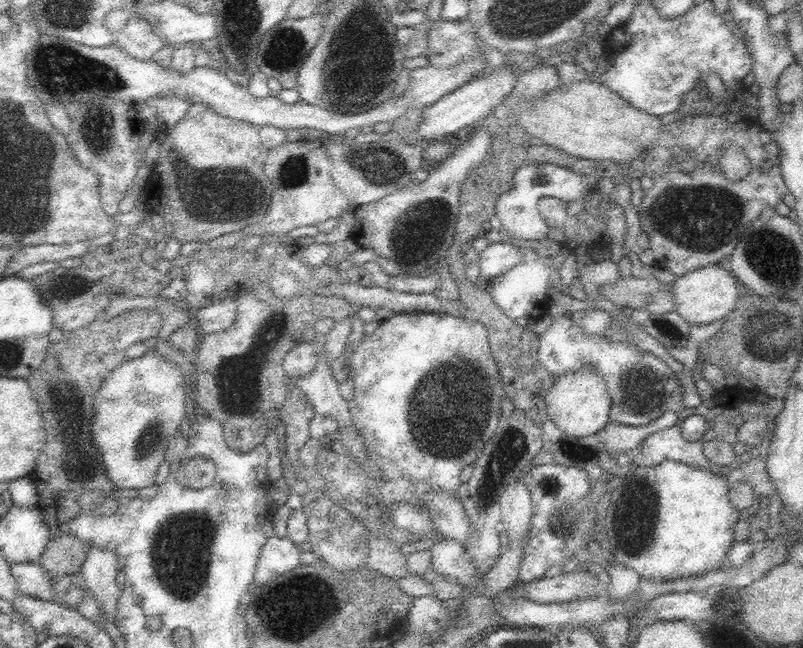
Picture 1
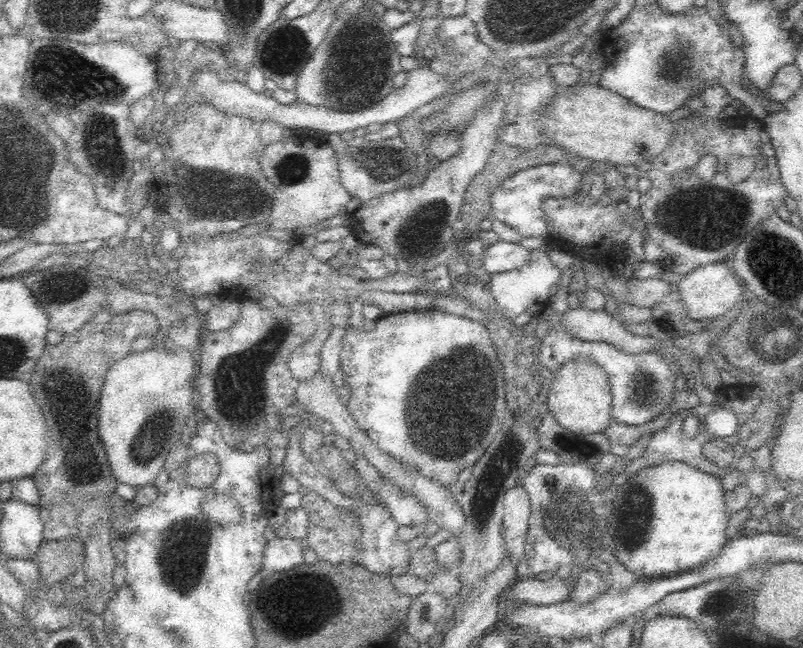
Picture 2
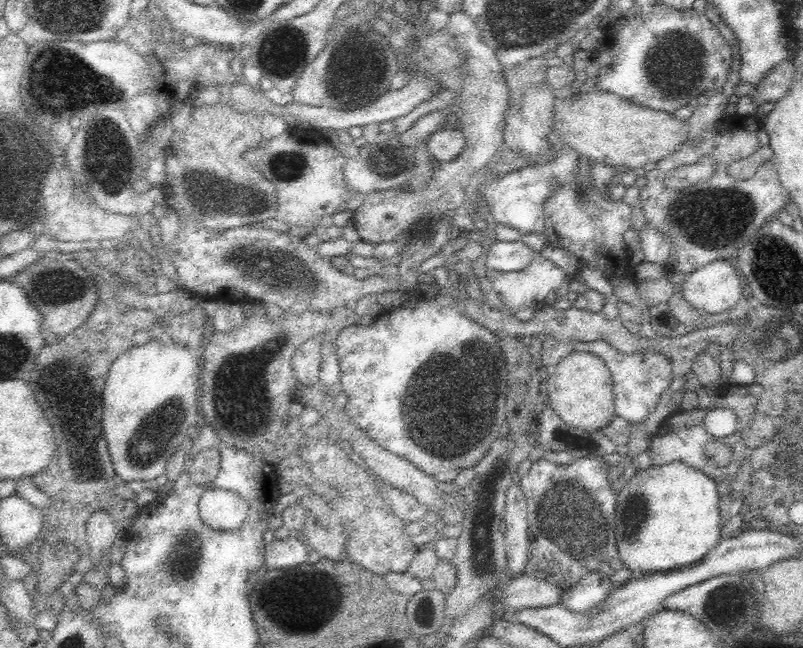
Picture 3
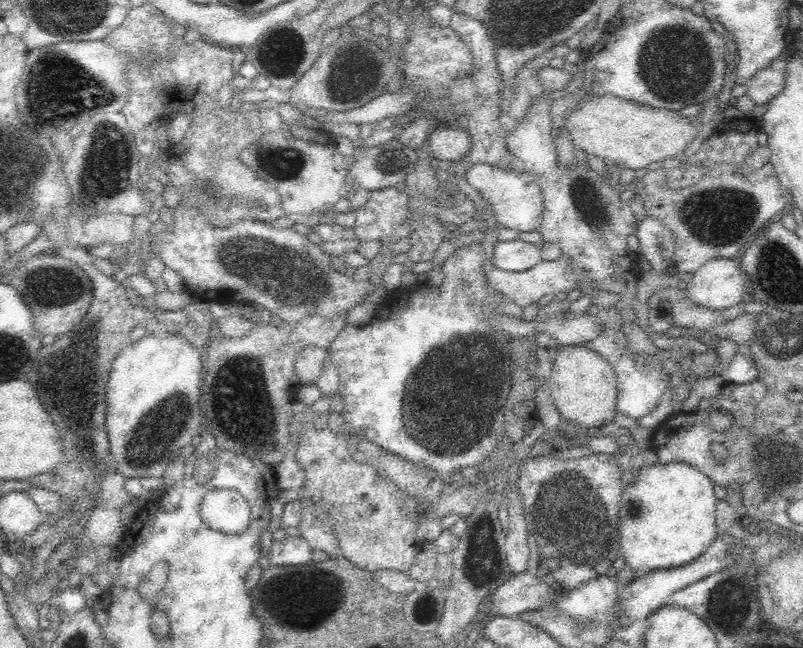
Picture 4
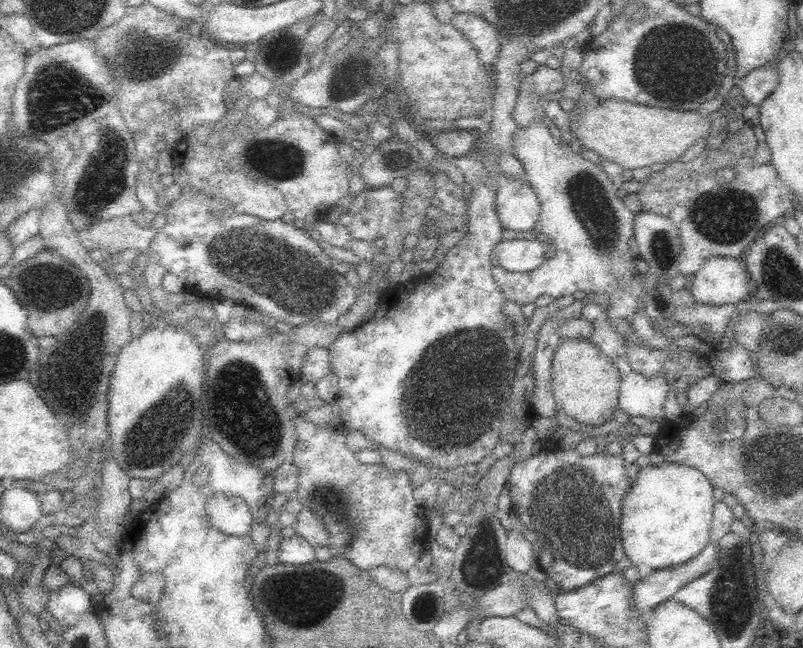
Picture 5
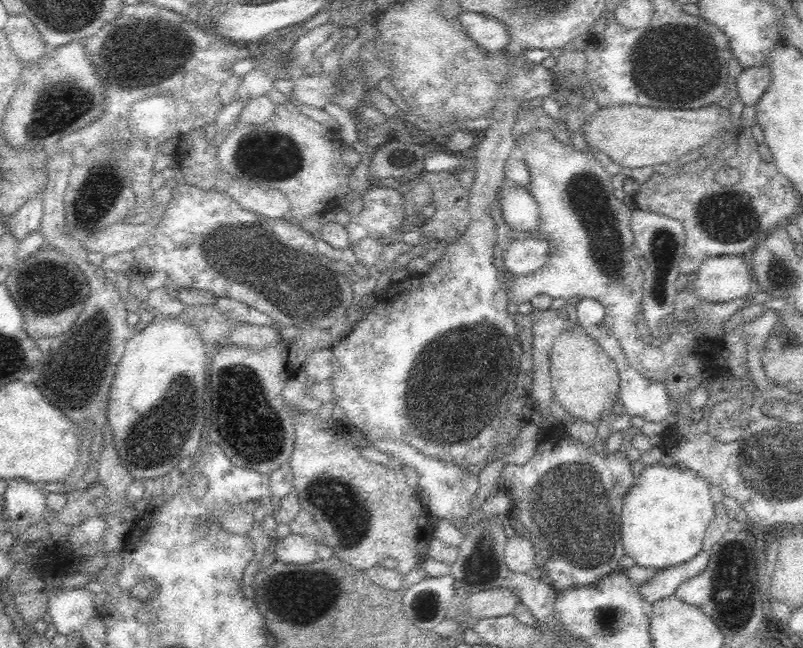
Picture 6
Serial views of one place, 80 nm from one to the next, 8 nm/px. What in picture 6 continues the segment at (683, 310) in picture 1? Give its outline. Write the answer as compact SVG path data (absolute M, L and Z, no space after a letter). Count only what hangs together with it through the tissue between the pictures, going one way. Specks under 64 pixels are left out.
M728 254L707 258L697 271L697 276L698 279L692 284L694 284L695 292L701 301L724 303L734 301L736 298L749 300L753 294L751 286L754 276L748 257Z

